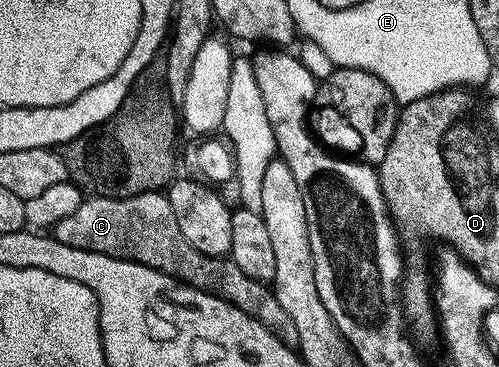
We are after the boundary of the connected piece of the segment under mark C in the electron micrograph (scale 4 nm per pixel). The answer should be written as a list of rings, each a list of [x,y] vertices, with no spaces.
[[[165,192],[145,193],[139,197],[90,197],[83,200],[76,215],[54,226],[52,235],[60,243],[68,243],[68,247],[80,247],[80,251],[103,253],[112,259],[155,269],[193,289],[224,299],[260,322],[285,345],[300,346],[300,331],[296,331],[296,323],[292,323],[288,311],[280,307],[280,299],[273,288],[244,275],[233,259],[209,257],[196,251],[196,247],[184,239],[180,223],[176,223],[176,211],[172,211],[172,203]]]

